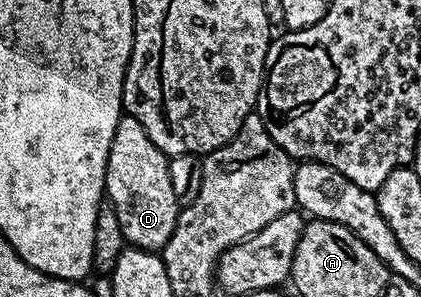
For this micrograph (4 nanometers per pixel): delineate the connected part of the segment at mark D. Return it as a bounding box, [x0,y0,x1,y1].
[104,115,182,253]

